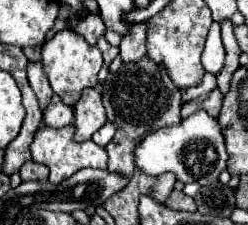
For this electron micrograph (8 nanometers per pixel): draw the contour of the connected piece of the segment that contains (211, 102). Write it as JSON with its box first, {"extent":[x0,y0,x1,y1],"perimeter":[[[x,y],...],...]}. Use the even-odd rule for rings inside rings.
{"extent":[181,88,223,118],"perimeter":[[[215,88],[211,94],[207,94],[207,96],[203,96],[203,98],[195,98],[195,100],[191,100],[191,102],[185,102],[183,108],[181,108],[181,118],[187,118],[187,116],[191,116],[191,114],[197,112],[197,110],[207,110],[209,116],[219,118],[221,100],[223,100],[223,94]]]}

